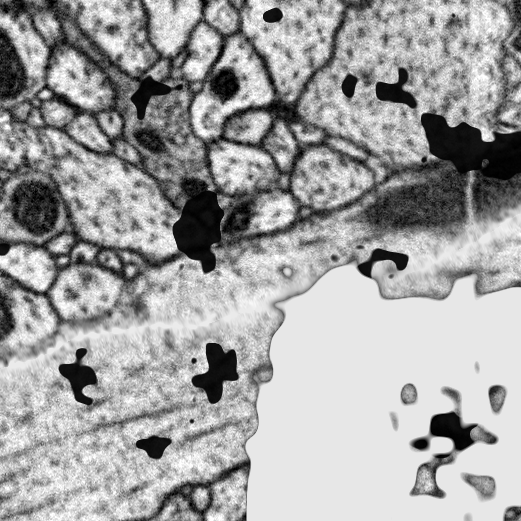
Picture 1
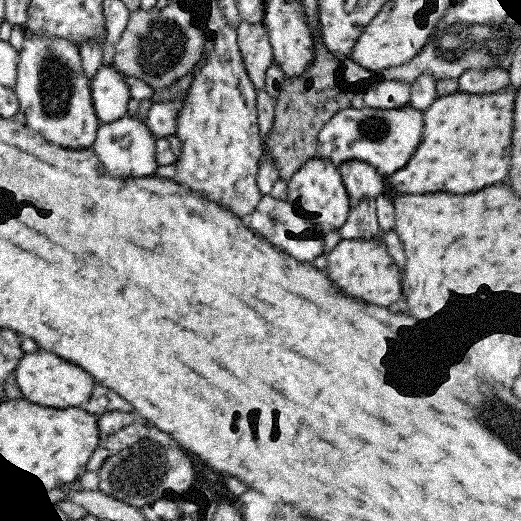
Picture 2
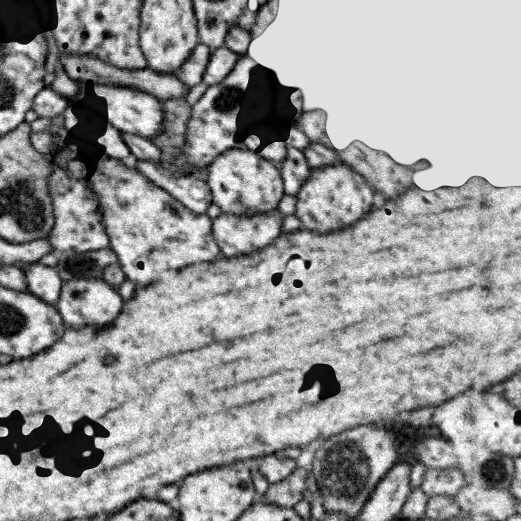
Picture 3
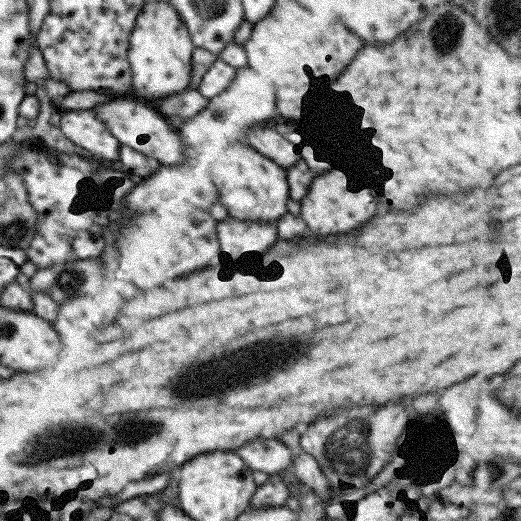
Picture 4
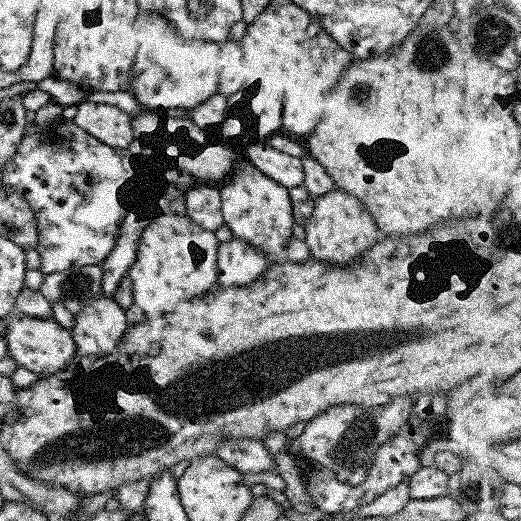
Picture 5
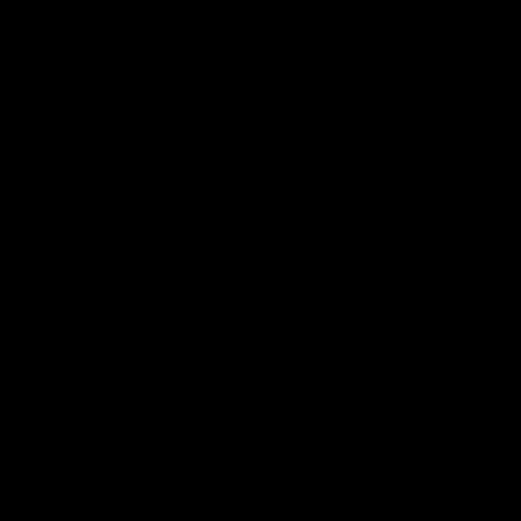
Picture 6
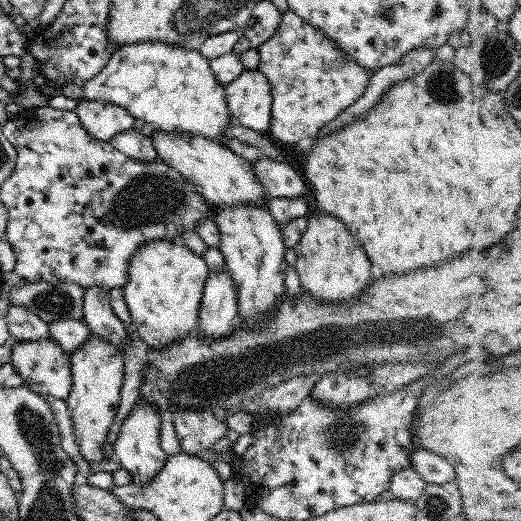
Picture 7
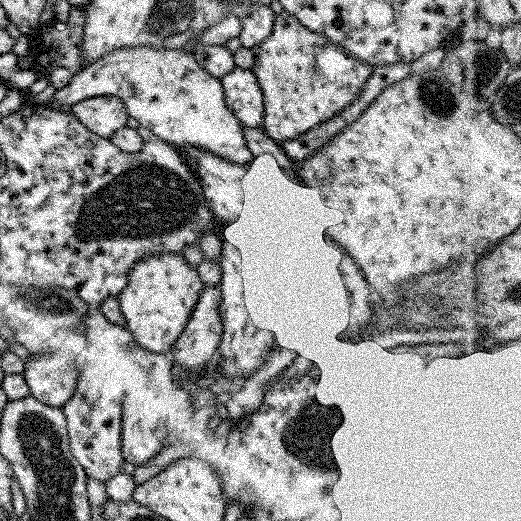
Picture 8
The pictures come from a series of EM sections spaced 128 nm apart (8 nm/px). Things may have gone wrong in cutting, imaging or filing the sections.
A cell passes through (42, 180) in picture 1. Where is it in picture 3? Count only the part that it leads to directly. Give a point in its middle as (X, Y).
(18, 206)

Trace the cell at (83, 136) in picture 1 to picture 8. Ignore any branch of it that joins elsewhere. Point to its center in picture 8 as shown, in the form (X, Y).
(102, 116)

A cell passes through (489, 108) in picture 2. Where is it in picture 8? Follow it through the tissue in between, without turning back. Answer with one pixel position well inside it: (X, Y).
(295, 98)

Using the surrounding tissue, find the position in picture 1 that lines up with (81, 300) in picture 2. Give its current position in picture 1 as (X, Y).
(183, 422)

